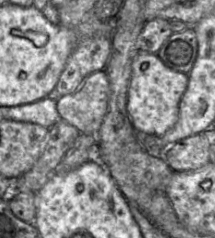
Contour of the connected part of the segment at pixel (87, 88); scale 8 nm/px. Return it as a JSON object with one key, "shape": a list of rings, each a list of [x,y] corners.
{"shape":[[[105,70],[96,71],[85,78],[73,93],[56,98],[60,119],[76,127],[80,133],[97,135],[108,109],[109,80]]]}

